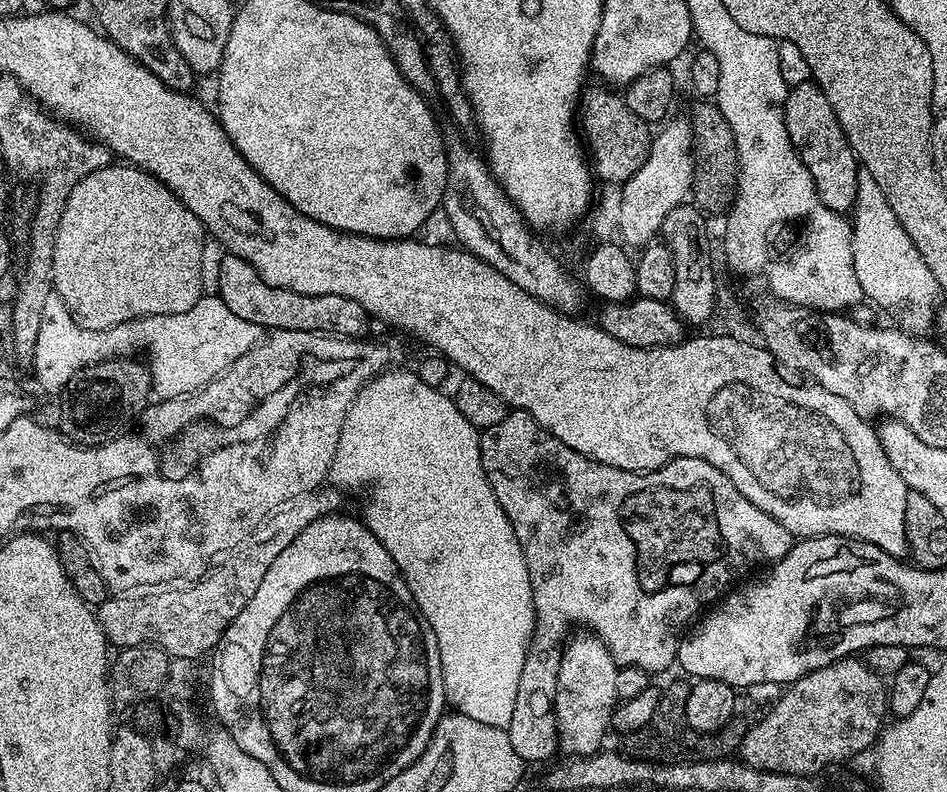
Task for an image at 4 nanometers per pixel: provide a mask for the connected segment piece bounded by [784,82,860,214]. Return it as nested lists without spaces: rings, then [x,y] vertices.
[[[815,82],[789,87],[784,103],[784,121],[790,142],[796,147],[806,170],[810,170],[810,178],[814,178],[820,201],[831,212],[851,213],[856,204],[860,168],[838,118],[834,118],[830,102],[826,102],[826,94],[822,94]]]

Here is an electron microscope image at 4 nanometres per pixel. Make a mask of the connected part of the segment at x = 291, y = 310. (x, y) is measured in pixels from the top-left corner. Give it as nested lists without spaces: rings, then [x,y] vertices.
[[[228,254],[220,264],[220,273],[216,276],[218,295],[226,306],[230,306],[238,318],[246,318],[246,322],[254,322],[262,330],[306,330],[322,332],[334,336],[360,338],[370,325],[370,317],[354,298],[342,298],[338,294],[322,294],[321,296],[303,296],[290,290],[282,290],[270,286],[242,258]]]

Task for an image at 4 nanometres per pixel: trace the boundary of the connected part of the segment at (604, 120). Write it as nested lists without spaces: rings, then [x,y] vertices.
[[[588,86],[583,89],[582,99],[578,104],[578,124],[590,153],[593,173],[599,179],[601,176],[608,184],[620,186],[639,170],[642,162],[646,162],[654,132],[647,122],[638,118],[638,114],[634,114],[634,110],[630,110],[619,91],[608,86],[602,87],[604,88]]]

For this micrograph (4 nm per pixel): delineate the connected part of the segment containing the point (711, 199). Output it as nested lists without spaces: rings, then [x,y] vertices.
[[[696,102],[690,115],[692,125],[692,192],[694,203],[701,212],[727,213],[736,194],[736,179],[740,173],[740,159],[736,149],[734,130],[715,102]]]

